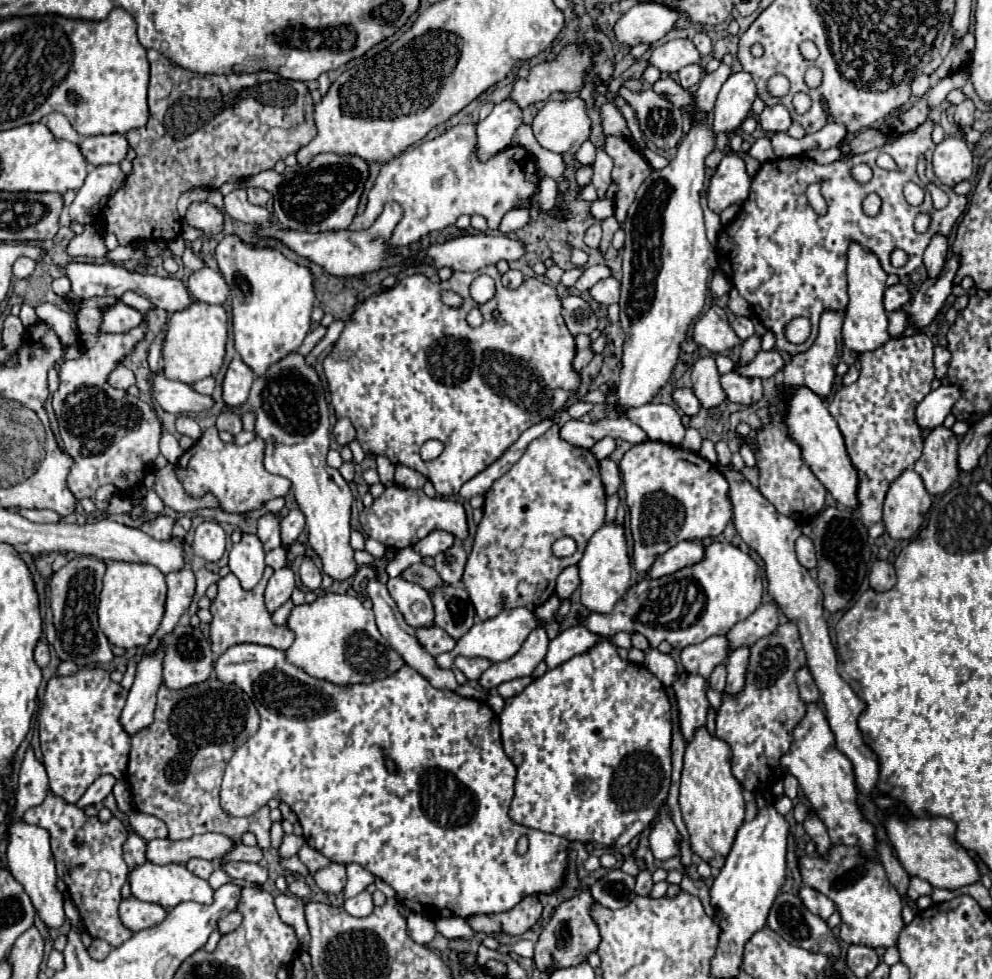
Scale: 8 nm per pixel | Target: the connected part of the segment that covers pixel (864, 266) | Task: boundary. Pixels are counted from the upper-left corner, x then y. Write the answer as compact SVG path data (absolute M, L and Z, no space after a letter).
M851 244L847 252L849 264L847 264L847 278L849 278L849 304L845 310L845 322L843 322L843 342L853 352L871 352L879 346L887 344L891 340L889 336L889 320L887 312L883 308L883 292L885 292L885 280L887 274L883 272L879 260L875 254L863 250L859 244Z

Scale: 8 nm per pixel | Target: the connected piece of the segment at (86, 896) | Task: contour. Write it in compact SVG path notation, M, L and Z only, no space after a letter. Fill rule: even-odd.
M51 790L39 806L29 808L23 814L23 820L49 830L51 850L57 862L57 878L65 882L87 932L93 938L107 940L111 946L121 946L131 938L131 930L125 928L119 918L121 888L129 876L129 868L123 862L123 842L127 840L129 832L123 822L111 818L109 822L101 824L97 818L87 818L83 810L79 810L75 804L63 802L59 796L51 794ZM103 872L109 874L109 882L103 882Z

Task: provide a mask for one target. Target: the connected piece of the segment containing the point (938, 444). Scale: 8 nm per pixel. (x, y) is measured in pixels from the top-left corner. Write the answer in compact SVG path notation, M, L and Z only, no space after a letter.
M939 426L925 438L923 454L915 462L915 472L923 478L929 494L943 494L959 474L957 468L957 436Z

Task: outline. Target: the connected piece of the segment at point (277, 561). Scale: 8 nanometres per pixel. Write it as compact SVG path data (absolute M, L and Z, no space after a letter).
M275 548L275 550L271 550L271 552L265 556L265 562L267 562L267 566L271 566L273 570L285 568L285 566L287 566L287 552L285 552L285 548Z

